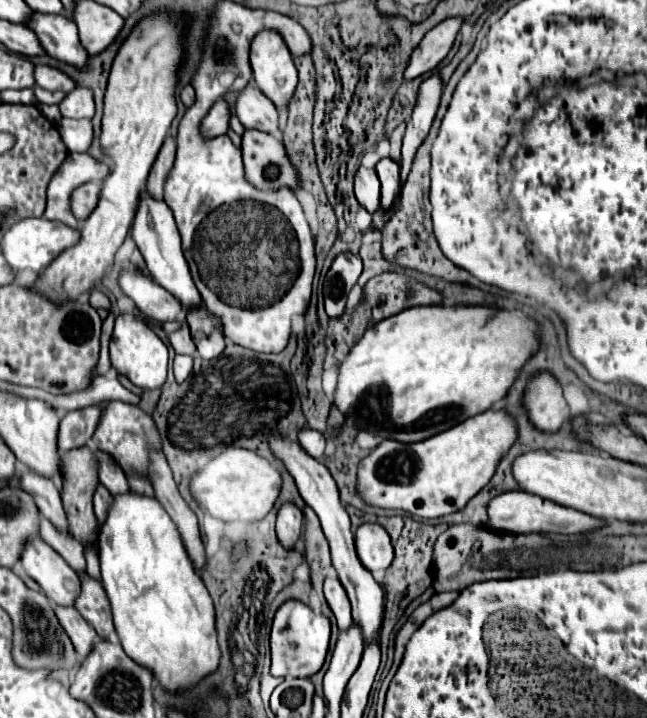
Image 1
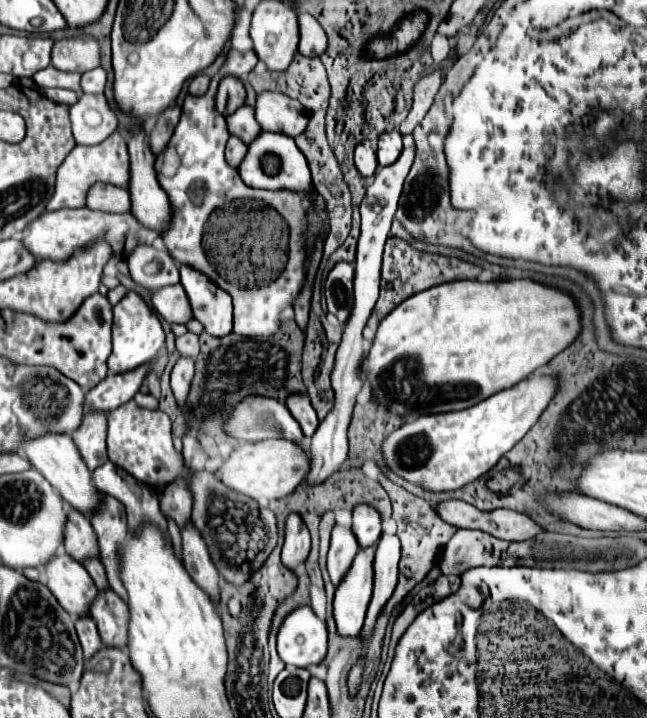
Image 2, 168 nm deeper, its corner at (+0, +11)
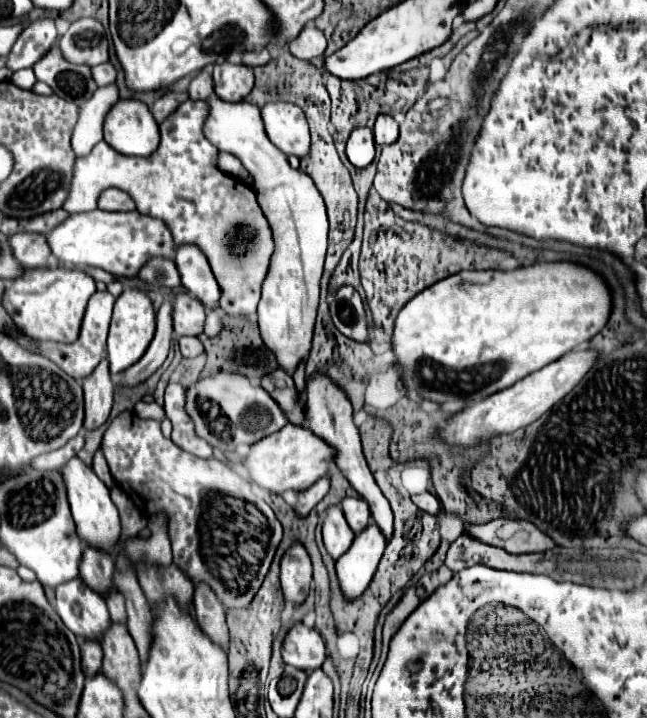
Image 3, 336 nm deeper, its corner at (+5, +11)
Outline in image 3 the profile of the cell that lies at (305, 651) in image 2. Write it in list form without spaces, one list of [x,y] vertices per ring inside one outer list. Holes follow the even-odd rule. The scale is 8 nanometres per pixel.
[[[297,623],[283,641],[283,661],[303,671],[315,671],[323,665],[327,653],[321,635],[315,629]]]

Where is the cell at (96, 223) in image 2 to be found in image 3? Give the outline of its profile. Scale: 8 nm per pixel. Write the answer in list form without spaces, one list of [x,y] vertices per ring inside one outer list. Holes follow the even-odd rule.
[[[95,209],[89,213],[75,213],[55,227],[47,235],[47,241],[53,255],[63,265],[79,265],[81,269],[101,267],[109,273],[125,277],[135,277],[153,257],[175,257],[173,235],[169,229],[165,229],[165,223],[157,221],[155,217],[145,217],[137,211],[109,212]]]

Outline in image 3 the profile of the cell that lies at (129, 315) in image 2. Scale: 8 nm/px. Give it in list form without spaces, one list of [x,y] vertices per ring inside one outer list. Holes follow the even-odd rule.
[[[125,289],[115,301],[113,319],[109,327],[107,359],[111,363],[111,373],[119,375],[125,369],[129,369],[133,363],[137,363],[147,351],[153,335],[155,335],[155,311],[153,311],[149,295],[139,289]]]

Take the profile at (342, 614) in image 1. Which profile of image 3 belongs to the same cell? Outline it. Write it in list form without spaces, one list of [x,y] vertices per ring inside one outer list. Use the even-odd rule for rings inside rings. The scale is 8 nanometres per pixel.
[[[339,505],[327,507],[327,515],[323,519],[323,541],[333,559],[339,559],[353,543],[355,533],[351,531],[349,523]]]

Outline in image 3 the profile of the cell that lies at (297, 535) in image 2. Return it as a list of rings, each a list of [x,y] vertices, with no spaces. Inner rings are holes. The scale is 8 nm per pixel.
[[[301,543],[291,545],[291,549],[281,559],[281,589],[287,603],[301,605],[311,589],[311,559]]]

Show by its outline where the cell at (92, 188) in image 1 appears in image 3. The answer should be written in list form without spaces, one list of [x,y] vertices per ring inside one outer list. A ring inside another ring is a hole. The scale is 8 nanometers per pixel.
[[[107,189],[99,197],[99,209],[103,209],[103,211],[135,211],[135,201],[121,189]]]

